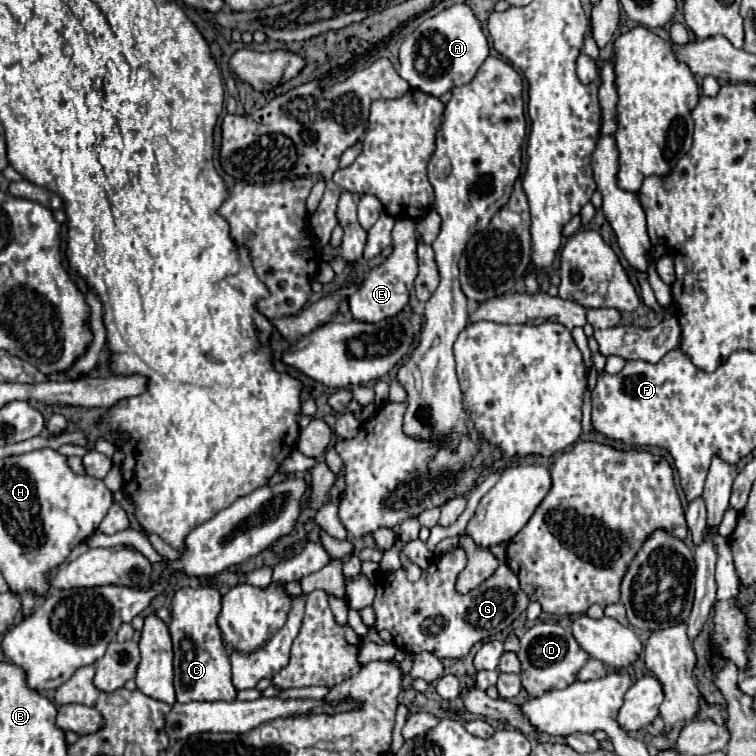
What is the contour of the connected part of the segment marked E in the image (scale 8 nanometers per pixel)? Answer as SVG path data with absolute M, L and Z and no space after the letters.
M406 218L396 220L392 230L392 254L380 266L372 268L358 284L358 290L350 296L350 312L356 320L380 322L384 318L396 316L408 304L410 290L414 288L414 278L418 274L416 244L418 244L416 224Z

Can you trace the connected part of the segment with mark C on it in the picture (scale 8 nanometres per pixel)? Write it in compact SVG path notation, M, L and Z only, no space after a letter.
M214 586L180 588L172 598L172 618L168 622L168 632L174 644L174 688L178 702L236 700L236 688L230 678L230 654L216 624L220 600L222 596Z

